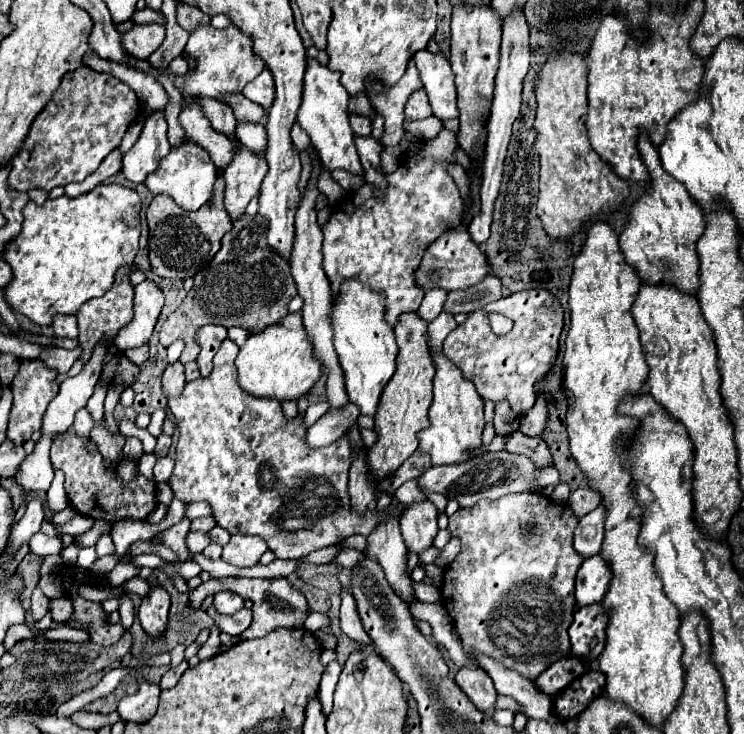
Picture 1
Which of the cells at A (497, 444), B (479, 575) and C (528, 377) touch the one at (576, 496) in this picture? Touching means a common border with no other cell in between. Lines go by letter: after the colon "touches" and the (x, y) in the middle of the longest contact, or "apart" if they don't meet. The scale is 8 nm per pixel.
A: apart
B: touches (572, 511)
C: apart

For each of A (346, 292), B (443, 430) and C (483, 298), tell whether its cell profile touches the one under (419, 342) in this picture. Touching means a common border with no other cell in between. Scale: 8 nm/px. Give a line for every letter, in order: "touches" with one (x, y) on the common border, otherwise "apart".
A: touches (394, 372)
B: touches (430, 404)
C: apart

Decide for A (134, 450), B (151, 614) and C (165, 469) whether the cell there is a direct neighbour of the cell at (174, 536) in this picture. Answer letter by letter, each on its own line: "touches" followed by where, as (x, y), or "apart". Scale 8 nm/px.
A: apart
B: apart
C: apart

